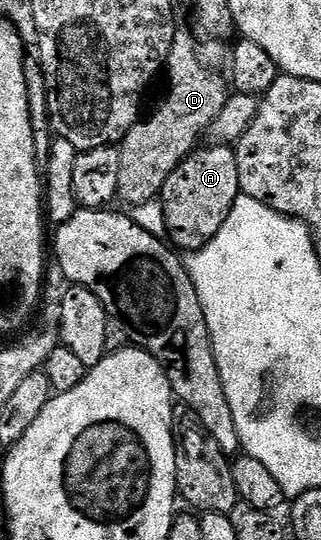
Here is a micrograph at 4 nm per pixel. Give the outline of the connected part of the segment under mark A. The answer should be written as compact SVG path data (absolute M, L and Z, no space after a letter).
M217 143L212 148L204 147L197 147L176 167L158 197L164 211L162 227L168 231L167 243L184 254L196 252L211 242L214 234L222 230L222 222L230 218L230 210L234 210L234 202L242 194L235 147Z

